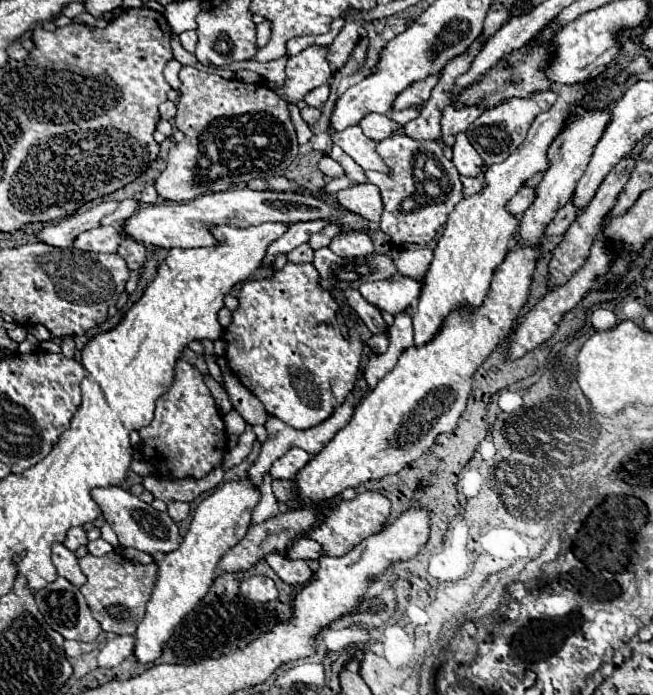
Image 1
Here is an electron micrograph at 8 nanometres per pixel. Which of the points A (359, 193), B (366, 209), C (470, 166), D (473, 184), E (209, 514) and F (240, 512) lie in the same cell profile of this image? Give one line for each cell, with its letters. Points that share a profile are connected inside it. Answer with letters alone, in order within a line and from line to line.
A B
C
D
E F

